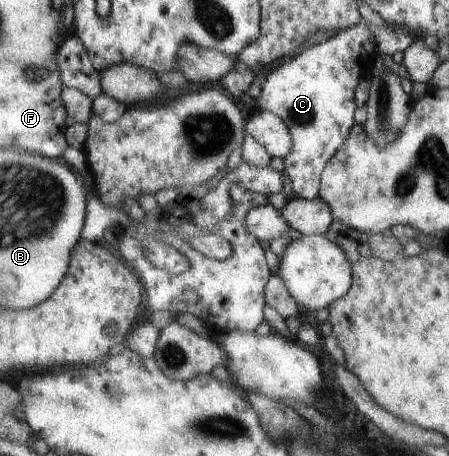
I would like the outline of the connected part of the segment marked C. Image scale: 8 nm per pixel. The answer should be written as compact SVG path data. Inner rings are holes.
M365 22L353 28L340 31L329 40L304 50L292 61L276 68L263 83L261 95L256 99L254 109L268 110L279 115L288 124L293 137L291 153L285 159L285 169L292 176L294 189L300 198L313 200L322 194L323 175L327 165L346 145L356 125L356 89L362 77L378 52L375 31Z

